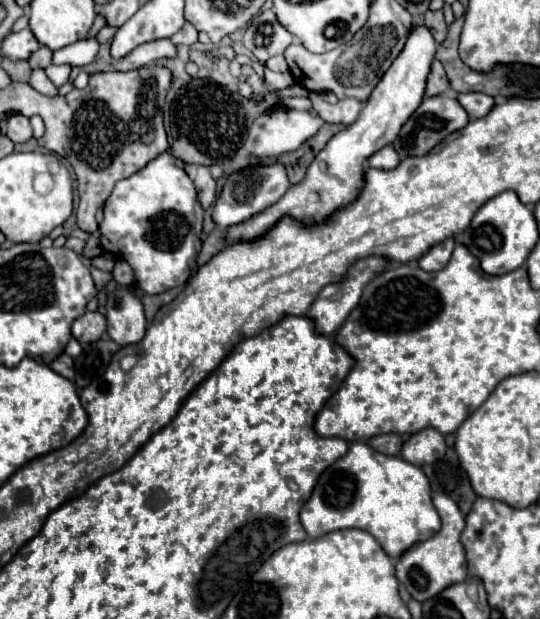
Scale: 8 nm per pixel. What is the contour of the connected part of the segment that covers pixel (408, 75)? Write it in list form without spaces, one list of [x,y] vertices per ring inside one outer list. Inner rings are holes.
[[[427,26],[413,28],[405,42],[405,48],[397,56],[397,60],[393,60],[393,64],[389,66],[385,76],[379,80],[377,88],[371,92],[359,118],[351,126],[339,130],[327,142],[327,146],[311,162],[305,180],[297,186],[291,186],[279,202],[275,202],[261,214],[249,218],[243,224],[227,228],[227,238],[229,240],[253,240],[253,238],[265,234],[285,214],[295,216],[297,220],[307,222],[307,224],[321,222],[329,214],[333,214],[337,208],[355,200],[355,196],[359,194],[359,190],[363,186],[363,170],[365,170],[363,162],[379,148],[391,144],[397,138],[397,132],[401,130],[405,120],[417,110],[417,106],[421,104],[423,94],[425,94],[425,84],[427,84],[427,76],[431,72],[433,60],[435,60],[435,38],[433,38],[431,30]]]

